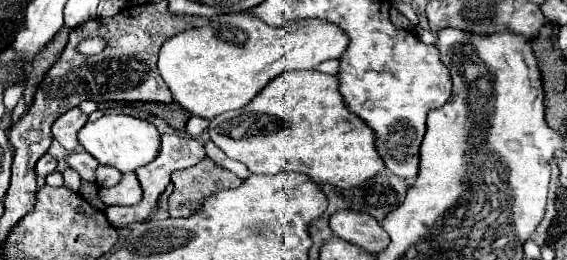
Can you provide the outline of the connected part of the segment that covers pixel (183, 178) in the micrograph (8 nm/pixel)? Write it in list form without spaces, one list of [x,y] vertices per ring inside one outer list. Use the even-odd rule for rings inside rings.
[[[210,158],[200,160],[196,166],[176,170],[172,174],[174,192],[168,198],[172,218],[188,218],[202,208],[202,202],[208,196],[214,196],[220,190],[238,188],[244,180],[224,170]]]

